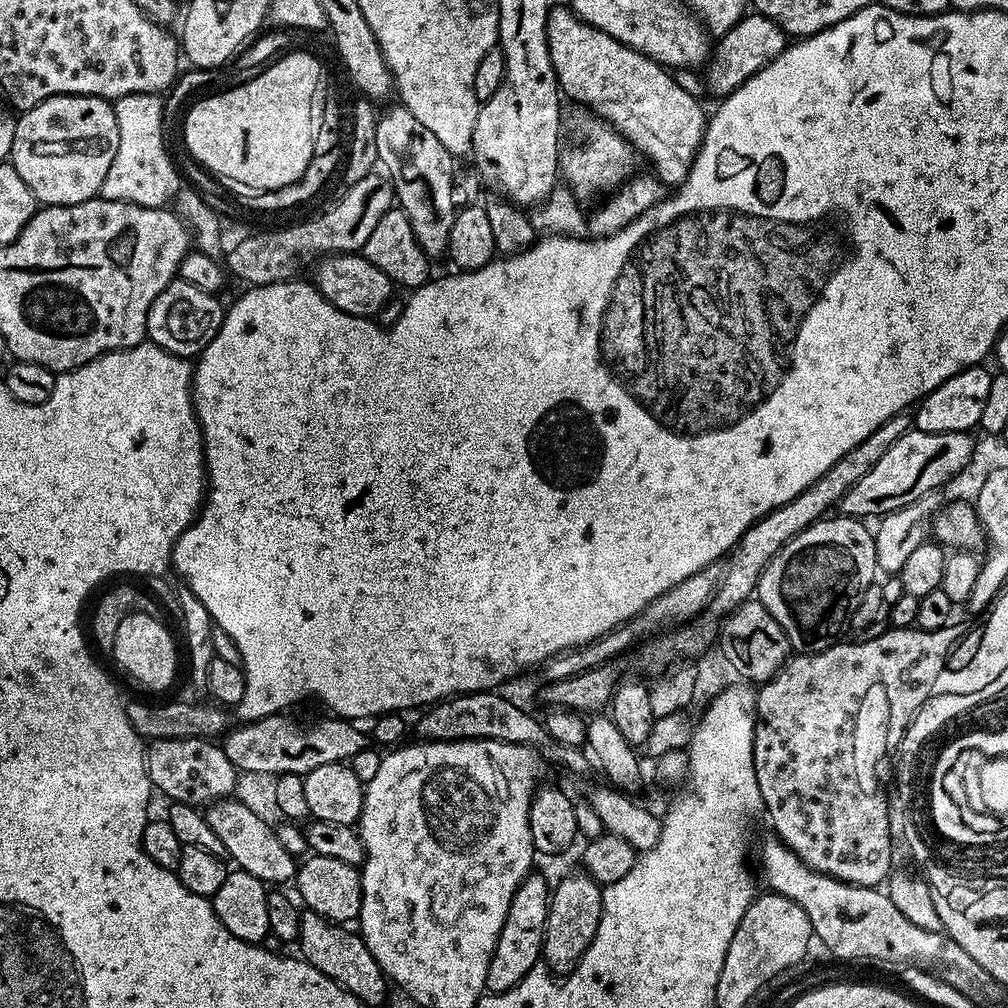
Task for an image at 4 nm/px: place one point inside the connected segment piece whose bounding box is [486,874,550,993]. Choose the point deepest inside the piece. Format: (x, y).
(520, 946)

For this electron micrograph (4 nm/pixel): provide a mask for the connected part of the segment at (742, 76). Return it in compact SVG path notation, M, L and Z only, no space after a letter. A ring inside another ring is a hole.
M746 14L725 36L719 37L712 61L707 65L708 88L716 98L729 96L738 86L774 62L790 43L789 37L770 18L759 14Z

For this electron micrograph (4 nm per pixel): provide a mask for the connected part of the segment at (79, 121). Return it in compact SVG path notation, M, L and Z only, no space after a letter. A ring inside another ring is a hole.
M52 96L28 112L19 113L14 130L10 162L22 182L30 186L41 205L81 204L99 193L107 171L118 152L119 128L115 110L100 96Z

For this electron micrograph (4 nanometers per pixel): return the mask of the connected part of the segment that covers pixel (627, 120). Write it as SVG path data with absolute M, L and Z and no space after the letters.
M553 7L548 14L548 45L550 58L554 62L560 91L565 97L585 104L585 109L593 110L595 115L607 120L632 145L637 153L648 155L656 176L668 186L684 183L696 161L696 151L704 140L708 114L701 104L675 80L673 73L663 64L654 62L646 54L610 38L602 30L581 20L571 7Z

